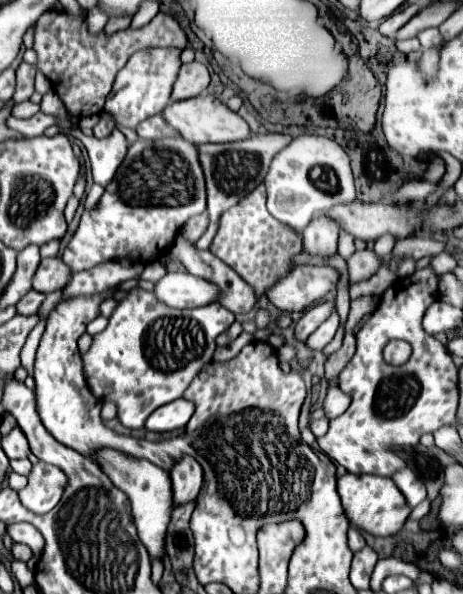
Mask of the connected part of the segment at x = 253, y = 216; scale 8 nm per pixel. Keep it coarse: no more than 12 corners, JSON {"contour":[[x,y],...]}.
{"contour":[[258,185],[222,215],[210,251],[262,297],[302,237]]}

